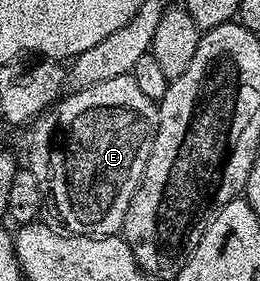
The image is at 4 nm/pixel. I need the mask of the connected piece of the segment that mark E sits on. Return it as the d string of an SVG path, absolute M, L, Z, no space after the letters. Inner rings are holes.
M132 75L109 78L109 82L97 82L97 86L64 95L50 111L38 117L34 125L35 133L31 136L29 167L33 174L37 174L37 182L43 188L50 207L51 204L55 207L60 222L64 224L62 227L68 233L77 236L113 236L122 229L129 202L149 162L158 122L156 101L141 94Z

